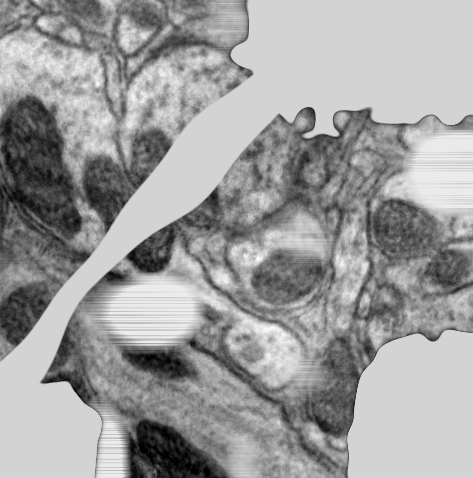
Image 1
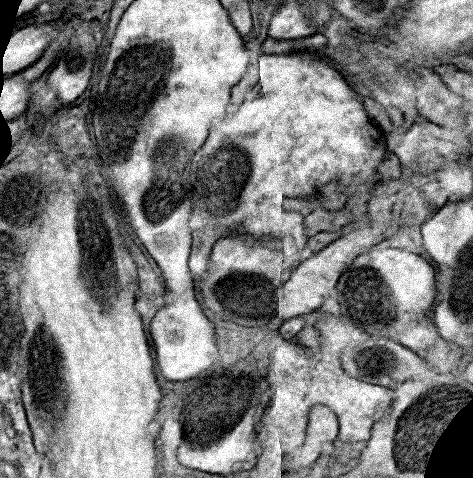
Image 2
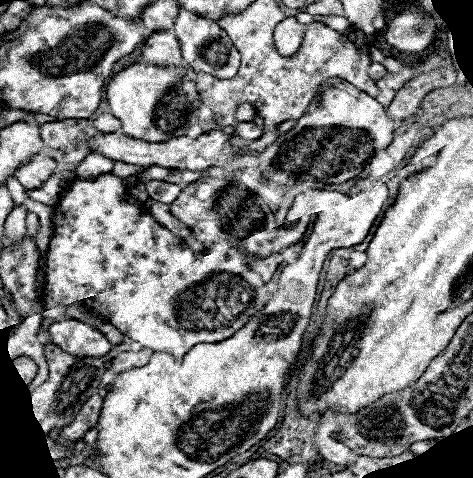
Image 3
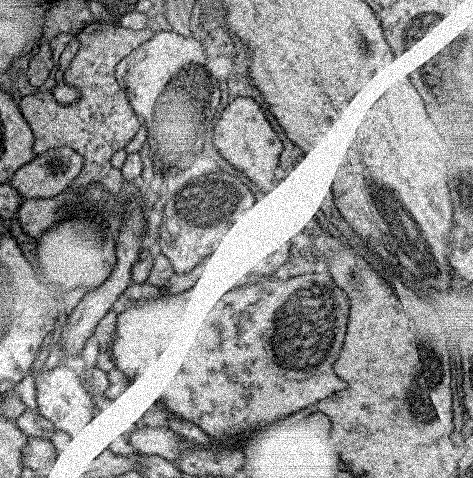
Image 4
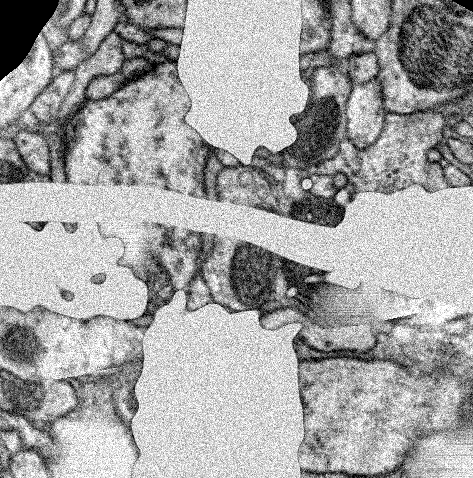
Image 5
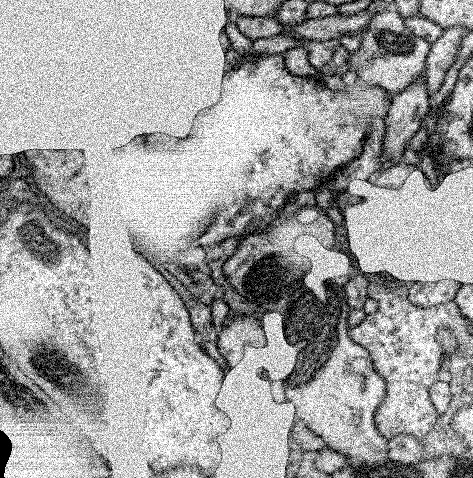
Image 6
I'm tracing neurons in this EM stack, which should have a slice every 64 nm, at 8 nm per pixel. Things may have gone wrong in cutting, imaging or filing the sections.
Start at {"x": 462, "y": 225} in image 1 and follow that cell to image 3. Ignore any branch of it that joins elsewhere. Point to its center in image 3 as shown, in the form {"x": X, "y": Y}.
{"x": 161, "y": 48}

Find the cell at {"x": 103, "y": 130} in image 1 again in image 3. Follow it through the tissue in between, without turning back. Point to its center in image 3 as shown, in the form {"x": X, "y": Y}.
{"x": 163, "y": 427}

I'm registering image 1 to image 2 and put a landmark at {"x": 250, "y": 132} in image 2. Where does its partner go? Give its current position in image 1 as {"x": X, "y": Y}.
{"x": 144, "y": 112}

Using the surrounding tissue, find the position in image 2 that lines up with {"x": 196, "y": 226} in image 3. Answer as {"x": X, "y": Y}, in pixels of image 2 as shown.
{"x": 270, "y": 260}

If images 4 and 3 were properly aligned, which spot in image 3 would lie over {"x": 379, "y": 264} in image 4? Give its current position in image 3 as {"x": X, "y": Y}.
{"x": 308, "y": 340}

